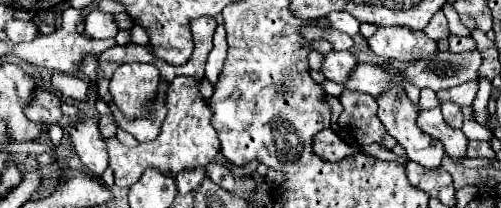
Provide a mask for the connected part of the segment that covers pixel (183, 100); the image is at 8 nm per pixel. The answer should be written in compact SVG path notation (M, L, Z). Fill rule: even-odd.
M188 76L174 78L166 94L166 106L168 116L162 124L160 136L154 142L144 142L136 148L126 148L116 138L106 138L116 186L134 186L142 178L142 172L146 168L156 168L158 172L174 178L186 168L208 168L212 162L216 162L216 156L220 154L220 144L216 140L214 128L210 126L212 112L208 108L208 102L200 94L200 80Z

